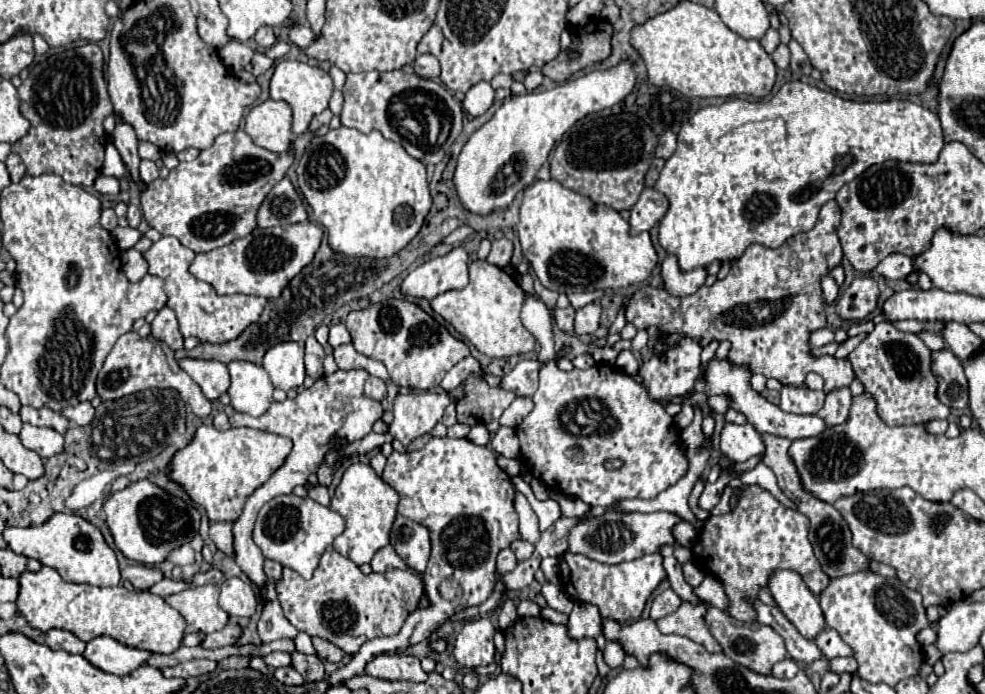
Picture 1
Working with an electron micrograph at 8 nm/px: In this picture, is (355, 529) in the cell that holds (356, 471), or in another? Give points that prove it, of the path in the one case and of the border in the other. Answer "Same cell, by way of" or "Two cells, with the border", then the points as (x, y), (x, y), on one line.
Same cell, by way of (348, 491)

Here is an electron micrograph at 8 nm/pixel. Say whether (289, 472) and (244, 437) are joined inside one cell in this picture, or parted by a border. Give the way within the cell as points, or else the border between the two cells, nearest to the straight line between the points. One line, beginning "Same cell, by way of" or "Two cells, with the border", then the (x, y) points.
Two cells, with the border (233, 522), (242, 514), (248, 497), (258, 487), (266, 483), (272, 476), (272, 473), (284, 464), (292, 450), (293, 443), (289, 437), (272, 433)

